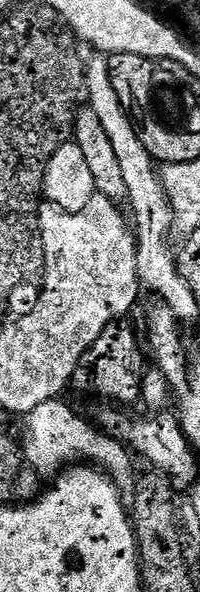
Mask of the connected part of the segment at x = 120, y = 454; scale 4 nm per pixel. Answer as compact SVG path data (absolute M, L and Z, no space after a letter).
M65 398L42 402L35 406L35 410L24 413L23 420L26 432L19 436L21 450L25 453L27 463L39 474L57 474L62 471L63 466L77 466L88 462L108 472L122 493L132 493L135 487L135 471L133 472L134 457L130 449L120 440L114 440L112 436L102 432L96 423L88 424Z

